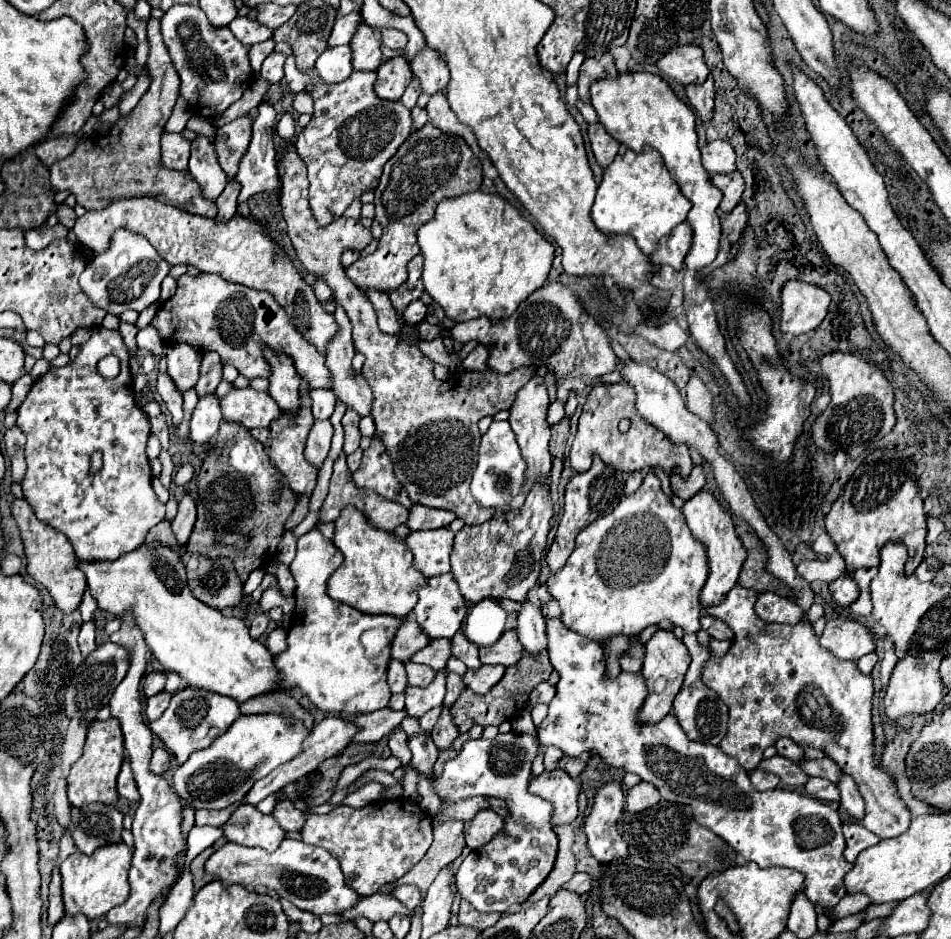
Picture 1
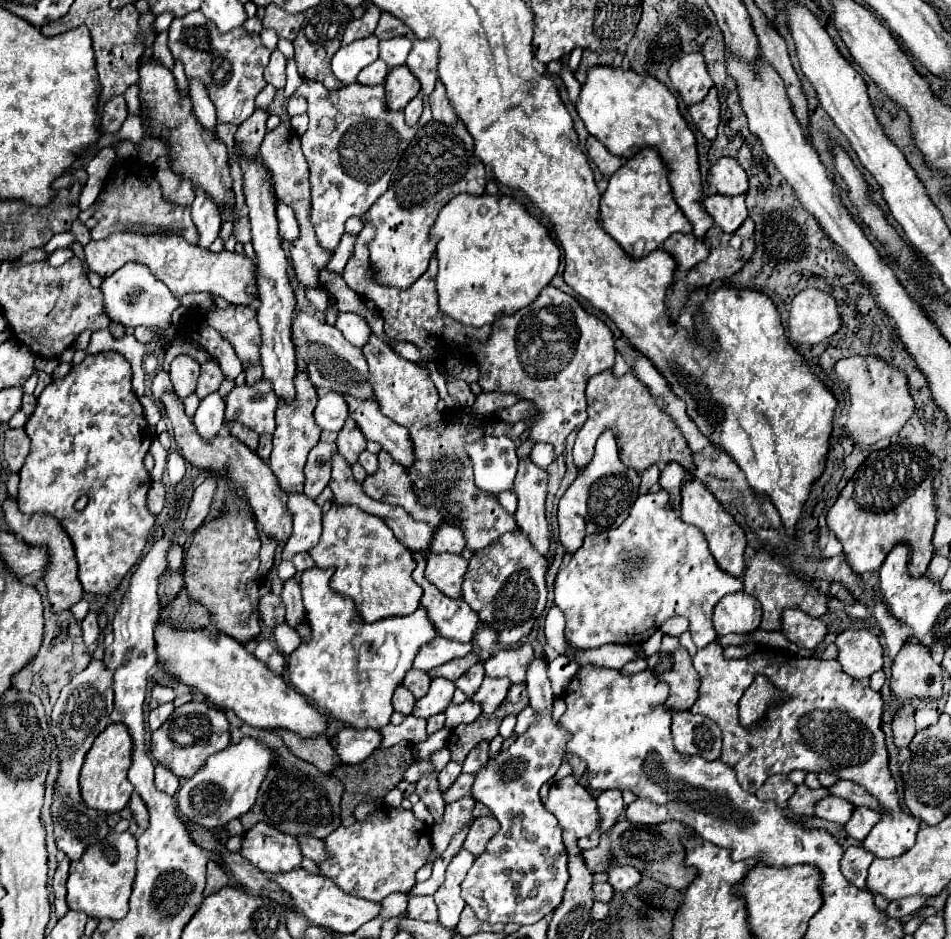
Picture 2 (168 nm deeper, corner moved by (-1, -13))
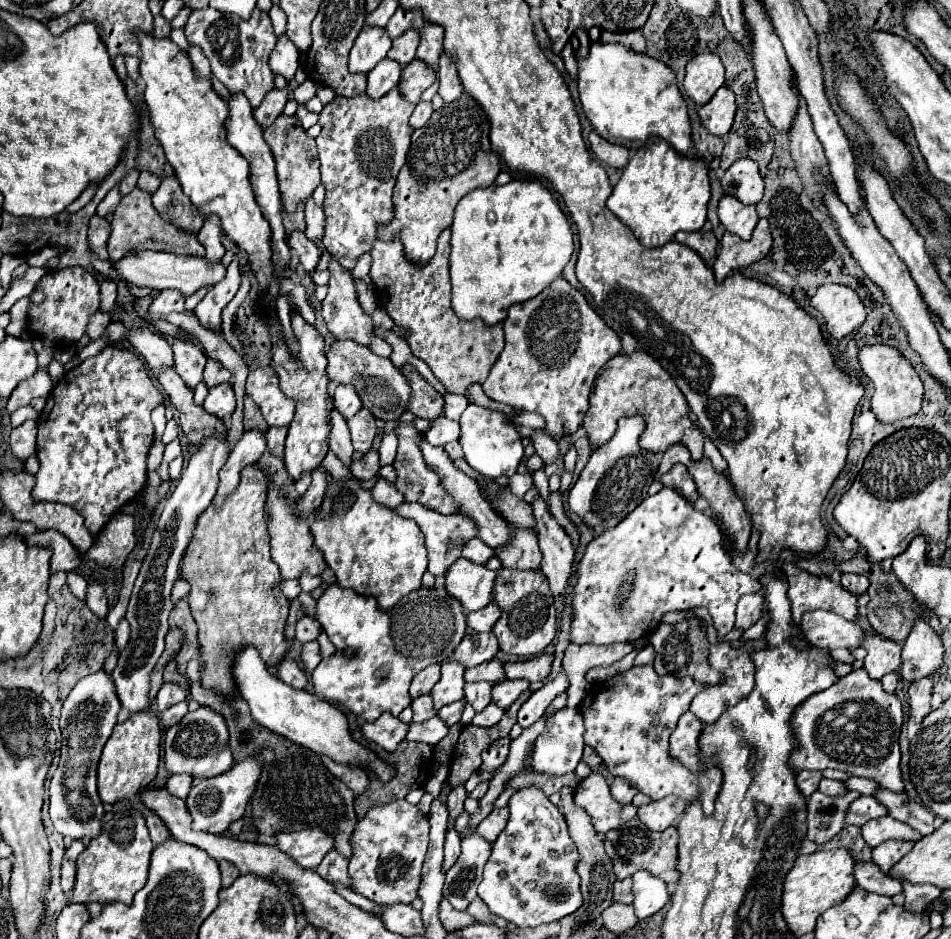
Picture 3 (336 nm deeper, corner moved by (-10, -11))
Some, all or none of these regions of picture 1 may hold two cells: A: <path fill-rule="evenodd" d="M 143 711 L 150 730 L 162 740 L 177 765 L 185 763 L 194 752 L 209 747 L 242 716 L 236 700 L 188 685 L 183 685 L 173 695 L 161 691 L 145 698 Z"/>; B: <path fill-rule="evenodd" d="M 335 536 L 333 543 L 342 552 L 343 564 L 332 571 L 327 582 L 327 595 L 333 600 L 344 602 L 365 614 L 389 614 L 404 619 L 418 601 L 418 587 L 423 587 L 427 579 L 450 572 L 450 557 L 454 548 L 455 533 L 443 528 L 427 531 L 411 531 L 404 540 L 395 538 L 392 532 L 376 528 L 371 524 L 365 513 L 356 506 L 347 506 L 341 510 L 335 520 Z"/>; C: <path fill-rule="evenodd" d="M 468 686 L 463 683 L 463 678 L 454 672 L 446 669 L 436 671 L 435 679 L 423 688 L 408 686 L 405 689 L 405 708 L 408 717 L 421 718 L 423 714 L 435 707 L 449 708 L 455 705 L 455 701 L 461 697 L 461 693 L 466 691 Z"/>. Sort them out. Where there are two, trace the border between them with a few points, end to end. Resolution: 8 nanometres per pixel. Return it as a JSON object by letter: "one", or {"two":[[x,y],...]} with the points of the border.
{"A":{"two":[[172,695],[160,716],[148,722]]},"B":{"two":[[404,540],[404,544],[412,553],[413,564],[427,578]]},"C":{"two":[[446,671],[445,693],[442,706]]}}

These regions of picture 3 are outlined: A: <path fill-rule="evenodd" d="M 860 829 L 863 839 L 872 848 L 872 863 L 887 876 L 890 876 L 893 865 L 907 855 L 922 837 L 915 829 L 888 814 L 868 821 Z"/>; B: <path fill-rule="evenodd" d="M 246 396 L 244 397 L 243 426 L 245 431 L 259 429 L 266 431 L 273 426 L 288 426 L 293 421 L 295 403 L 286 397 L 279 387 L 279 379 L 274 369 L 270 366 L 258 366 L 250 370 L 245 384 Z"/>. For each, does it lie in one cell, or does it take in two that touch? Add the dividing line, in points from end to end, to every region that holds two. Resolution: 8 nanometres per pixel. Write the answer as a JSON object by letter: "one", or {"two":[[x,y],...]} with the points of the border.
{"A":{"two":[[913,844],[908,840],[890,839],[884,840],[872,848]]},"B":{"two":[[247,394],[260,410],[261,415],[269,426]]}}

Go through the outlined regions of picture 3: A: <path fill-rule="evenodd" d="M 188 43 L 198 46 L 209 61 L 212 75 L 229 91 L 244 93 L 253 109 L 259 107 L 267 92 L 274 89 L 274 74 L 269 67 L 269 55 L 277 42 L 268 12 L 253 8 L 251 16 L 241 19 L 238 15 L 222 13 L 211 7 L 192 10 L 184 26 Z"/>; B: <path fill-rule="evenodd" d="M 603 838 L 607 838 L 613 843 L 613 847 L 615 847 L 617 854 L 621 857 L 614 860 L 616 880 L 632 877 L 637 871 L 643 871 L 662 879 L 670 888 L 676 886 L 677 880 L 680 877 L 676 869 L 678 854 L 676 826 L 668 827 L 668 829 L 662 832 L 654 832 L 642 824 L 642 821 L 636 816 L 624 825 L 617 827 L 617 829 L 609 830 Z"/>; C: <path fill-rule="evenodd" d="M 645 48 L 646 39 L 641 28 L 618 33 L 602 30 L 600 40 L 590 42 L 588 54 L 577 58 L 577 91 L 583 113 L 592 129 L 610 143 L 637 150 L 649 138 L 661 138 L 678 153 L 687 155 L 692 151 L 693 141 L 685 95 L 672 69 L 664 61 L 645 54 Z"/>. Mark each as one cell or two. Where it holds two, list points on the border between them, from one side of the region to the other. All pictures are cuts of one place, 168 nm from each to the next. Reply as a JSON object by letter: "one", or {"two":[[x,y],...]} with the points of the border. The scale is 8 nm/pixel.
{"A":"one","B":"one","C":{"two":[[600,40],[604,42],[620,42],[626,47],[643,52]]}}

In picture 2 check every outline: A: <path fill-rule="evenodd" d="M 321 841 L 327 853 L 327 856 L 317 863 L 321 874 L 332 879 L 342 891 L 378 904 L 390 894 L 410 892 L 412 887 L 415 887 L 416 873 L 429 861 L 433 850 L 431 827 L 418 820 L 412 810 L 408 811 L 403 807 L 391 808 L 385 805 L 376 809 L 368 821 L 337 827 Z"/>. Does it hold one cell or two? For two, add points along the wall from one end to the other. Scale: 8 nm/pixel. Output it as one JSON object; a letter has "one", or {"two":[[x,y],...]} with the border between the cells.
{"A":"one"}

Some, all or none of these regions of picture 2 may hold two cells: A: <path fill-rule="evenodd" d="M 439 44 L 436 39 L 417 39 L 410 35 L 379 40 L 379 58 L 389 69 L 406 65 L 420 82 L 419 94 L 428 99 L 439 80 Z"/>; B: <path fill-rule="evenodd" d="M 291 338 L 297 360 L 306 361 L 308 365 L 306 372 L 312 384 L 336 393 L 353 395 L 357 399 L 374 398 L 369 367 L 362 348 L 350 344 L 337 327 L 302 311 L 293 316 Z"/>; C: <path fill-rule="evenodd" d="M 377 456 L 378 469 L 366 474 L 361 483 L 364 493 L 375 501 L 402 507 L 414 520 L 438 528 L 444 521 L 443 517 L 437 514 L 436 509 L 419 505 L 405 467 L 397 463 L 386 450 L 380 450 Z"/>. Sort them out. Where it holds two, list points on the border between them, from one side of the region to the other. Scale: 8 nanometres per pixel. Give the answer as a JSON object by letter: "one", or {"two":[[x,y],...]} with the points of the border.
{"A":{"two":[[413,39],[409,52],[405,64]]},"B":"one","C":"one"}

